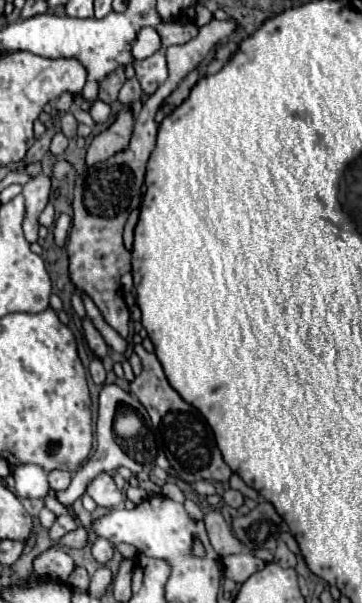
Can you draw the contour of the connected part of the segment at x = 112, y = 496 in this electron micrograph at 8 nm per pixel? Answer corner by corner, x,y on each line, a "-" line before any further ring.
99,473
89,485
87,485
87,493
93,497
93,501
101,507
115,507
121,503
123,493
117,489
115,481
111,479
109,473

